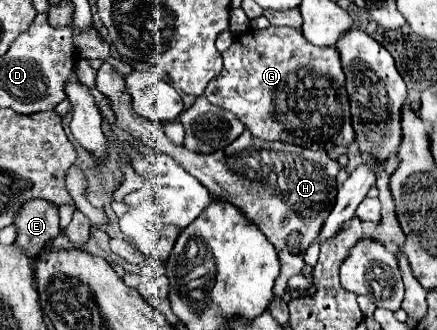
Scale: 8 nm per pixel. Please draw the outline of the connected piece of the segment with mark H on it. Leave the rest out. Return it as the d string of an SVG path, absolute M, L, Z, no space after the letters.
M108 63L98 69L96 89L106 95L110 107L116 115L116 125L128 131L134 139L148 145L156 153L170 155L180 163L190 175L194 175L214 199L222 199L238 207L250 223L254 223L266 239L274 245L280 259L280 277L274 285L274 295L284 295L286 281L304 267L304 253L308 245L318 237L326 217L336 201L336 173L340 165L326 155L324 149L312 151L306 147L296 147L284 141L266 143L256 139L248 129L232 147L214 153L194 153L182 145L174 145L158 123L140 119L132 111L132 101L124 87L124 77L118 75Z

